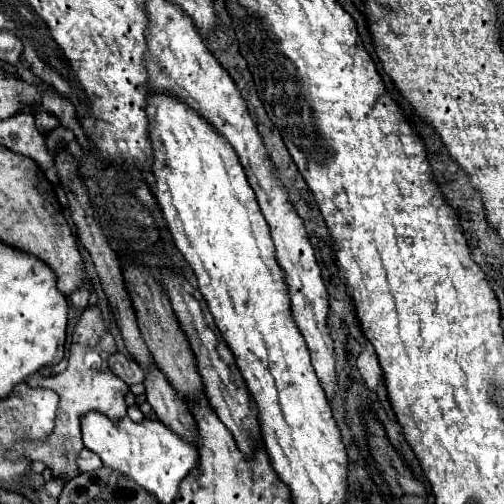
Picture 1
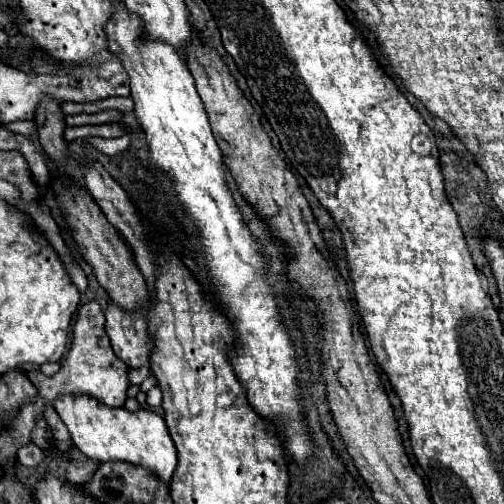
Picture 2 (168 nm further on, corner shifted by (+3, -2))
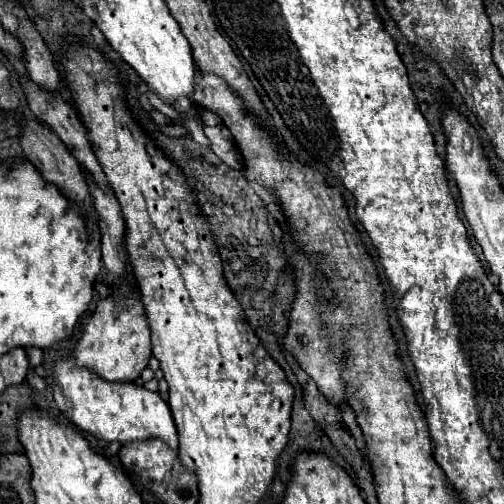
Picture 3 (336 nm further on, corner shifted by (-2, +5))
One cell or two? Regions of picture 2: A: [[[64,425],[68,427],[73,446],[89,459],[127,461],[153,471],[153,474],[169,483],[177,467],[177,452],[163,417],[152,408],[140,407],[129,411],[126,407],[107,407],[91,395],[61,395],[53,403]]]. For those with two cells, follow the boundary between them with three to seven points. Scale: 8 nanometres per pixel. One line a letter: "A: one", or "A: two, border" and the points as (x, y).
A: one

